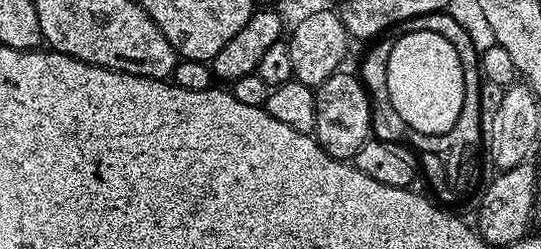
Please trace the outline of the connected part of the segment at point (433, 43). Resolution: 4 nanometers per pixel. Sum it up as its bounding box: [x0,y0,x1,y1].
[386,31,464,135]

